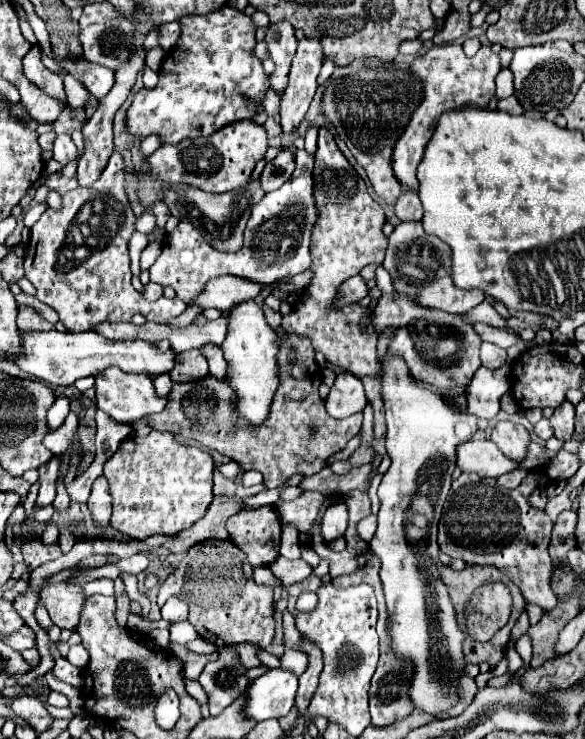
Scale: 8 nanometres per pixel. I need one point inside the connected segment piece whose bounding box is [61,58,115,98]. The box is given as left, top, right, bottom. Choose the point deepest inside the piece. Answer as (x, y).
(98, 80)

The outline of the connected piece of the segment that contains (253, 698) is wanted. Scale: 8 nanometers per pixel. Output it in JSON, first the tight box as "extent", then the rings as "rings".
{"extent":[243,668,297,722],"rings":[[[277,668],[269,670],[255,682],[251,682],[245,702],[243,716],[253,722],[263,722],[267,718],[283,718],[295,704],[297,676]]]}

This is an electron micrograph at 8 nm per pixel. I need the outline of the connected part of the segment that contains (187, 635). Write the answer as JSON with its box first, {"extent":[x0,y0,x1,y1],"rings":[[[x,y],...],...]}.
{"extent":[171,622,199,644],"rings":[[[179,622],[179,624],[171,624],[171,642],[177,644],[189,644],[191,640],[195,640],[199,634],[195,634],[195,628],[189,622]]]}

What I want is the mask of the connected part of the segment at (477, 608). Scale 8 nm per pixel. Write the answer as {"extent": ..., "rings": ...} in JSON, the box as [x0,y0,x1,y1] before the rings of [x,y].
{"extent":[467,582,511,642],"rings":[[[489,582],[479,586],[471,596],[471,614],[467,616],[467,632],[477,642],[487,642],[501,630],[511,612],[511,592],[505,582]]]}

